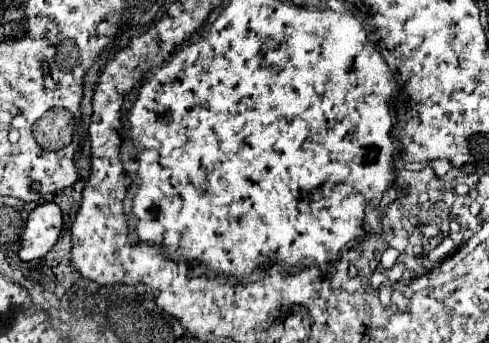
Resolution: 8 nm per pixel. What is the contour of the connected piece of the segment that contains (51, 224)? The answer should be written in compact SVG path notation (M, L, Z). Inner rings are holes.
M46 202L36 206L24 226L22 244L18 256L22 262L30 262L42 258L56 244L62 230L62 212L56 204Z

